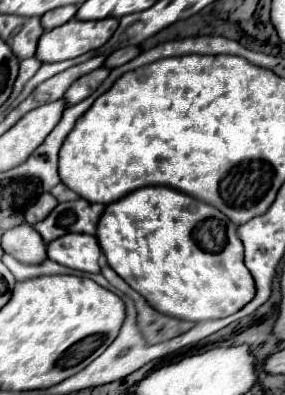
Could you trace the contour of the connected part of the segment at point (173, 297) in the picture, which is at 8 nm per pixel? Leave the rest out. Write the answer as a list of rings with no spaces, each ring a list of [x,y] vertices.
[[[143,187],[113,201],[99,219],[97,241],[111,269],[159,313],[187,321],[233,315],[255,297],[235,225],[215,207],[169,187]]]

